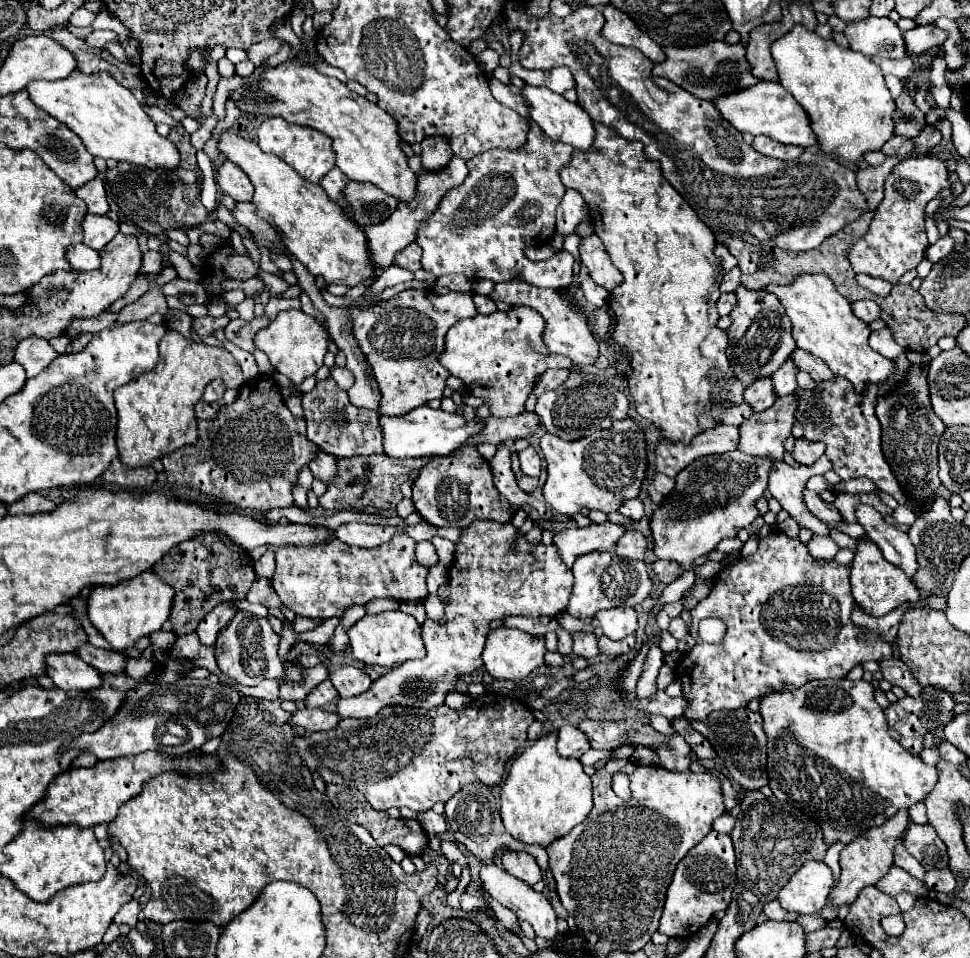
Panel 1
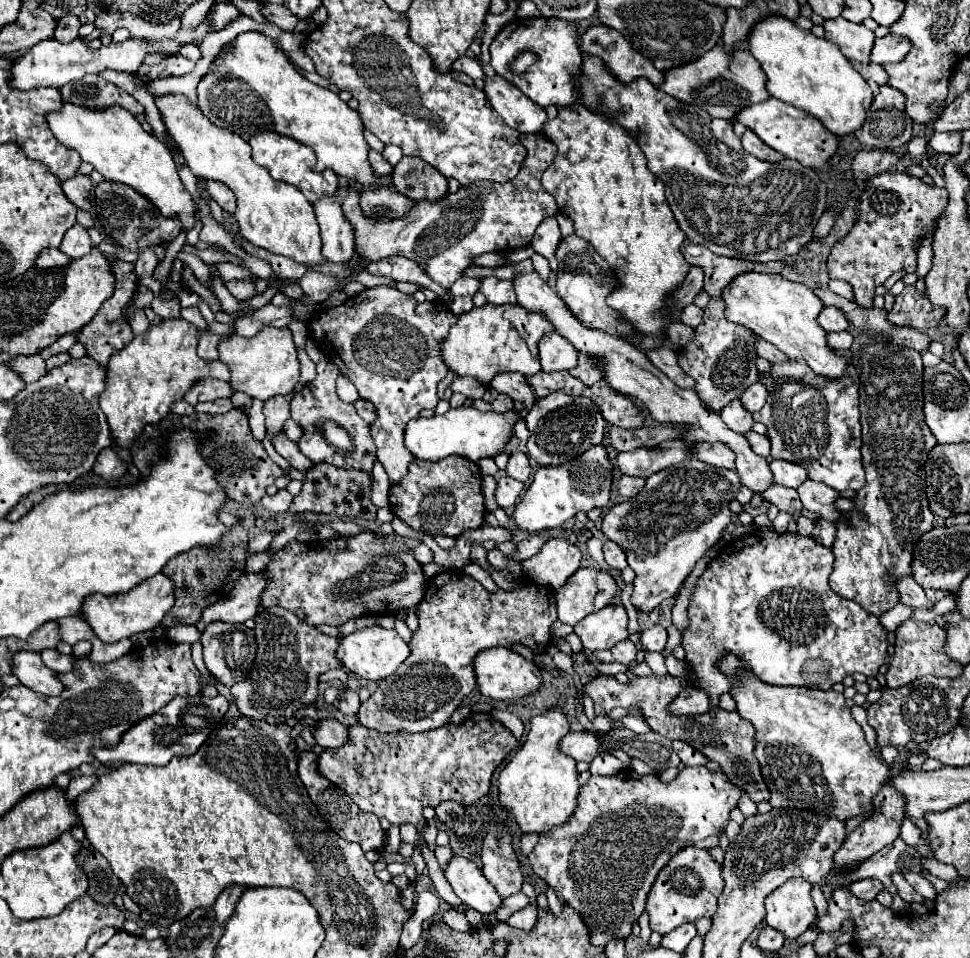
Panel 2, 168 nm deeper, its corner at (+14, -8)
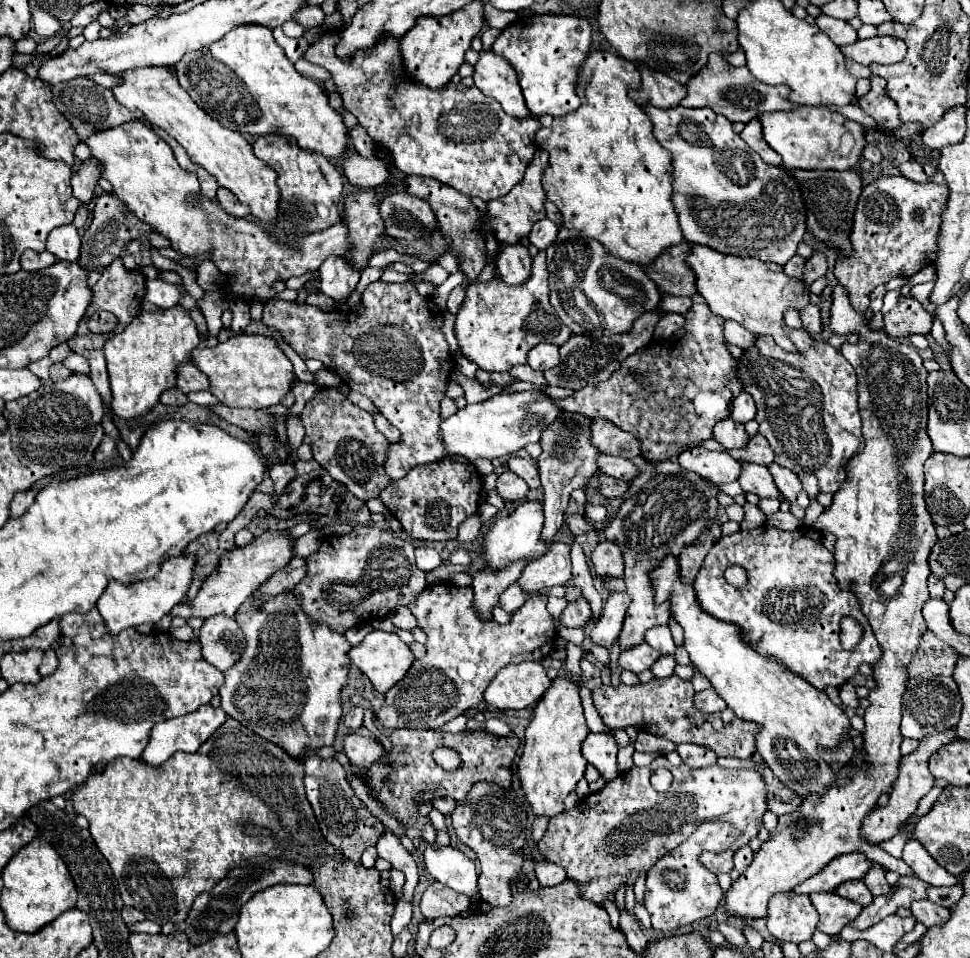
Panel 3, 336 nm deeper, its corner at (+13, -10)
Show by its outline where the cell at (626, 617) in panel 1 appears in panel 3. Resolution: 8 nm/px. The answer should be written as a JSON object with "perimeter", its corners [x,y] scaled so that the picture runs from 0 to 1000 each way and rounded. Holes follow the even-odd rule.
{"perimeter":[[[631,619],[627,623],[627,627],[625,627],[625,632],[621,636],[619,646],[614,648],[614,652],[608,659],[610,671],[621,673],[625,677],[629,677],[635,671],[637,661],[641,657],[643,640],[647,636],[647,629],[649,629],[647,619]]]}

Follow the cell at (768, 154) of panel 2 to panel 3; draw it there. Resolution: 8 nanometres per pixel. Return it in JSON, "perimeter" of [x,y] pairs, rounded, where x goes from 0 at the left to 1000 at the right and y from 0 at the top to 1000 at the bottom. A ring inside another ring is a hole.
{"perimeter":[[[775,124],[775,126],[767,133],[767,137],[763,139],[763,143],[765,143],[765,145],[771,149],[771,153],[777,156],[790,170],[806,172],[804,162],[802,162],[800,158],[796,158],[794,151],[788,147],[788,143],[786,143],[786,130],[784,130],[781,124]]]}

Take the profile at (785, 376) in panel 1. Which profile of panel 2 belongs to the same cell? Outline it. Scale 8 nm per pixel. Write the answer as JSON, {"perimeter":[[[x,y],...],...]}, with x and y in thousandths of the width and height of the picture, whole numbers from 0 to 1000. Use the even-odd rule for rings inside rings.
{"perimeter":[[[776,400],[766,412],[764,412],[764,421],[772,431],[780,431],[789,419],[791,419],[791,406],[785,400]]]}

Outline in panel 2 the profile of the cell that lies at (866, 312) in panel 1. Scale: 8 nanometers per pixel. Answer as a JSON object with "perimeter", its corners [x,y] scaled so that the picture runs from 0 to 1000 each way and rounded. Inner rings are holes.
{"perimeter":[[[848,320],[842,331],[842,337],[851,346],[871,346],[873,343],[873,333],[863,320]]]}

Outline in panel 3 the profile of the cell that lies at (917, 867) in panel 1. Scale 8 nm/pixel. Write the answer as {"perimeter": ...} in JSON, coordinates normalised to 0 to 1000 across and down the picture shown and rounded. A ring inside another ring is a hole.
{"perimeter":[[[948,938],[948,941],[940,941],[938,945],[940,949],[940,955],[953,963],[955,968],[961,968],[961,966],[971,966],[977,961],[979,957],[979,951],[975,947],[969,947],[957,938]]]}

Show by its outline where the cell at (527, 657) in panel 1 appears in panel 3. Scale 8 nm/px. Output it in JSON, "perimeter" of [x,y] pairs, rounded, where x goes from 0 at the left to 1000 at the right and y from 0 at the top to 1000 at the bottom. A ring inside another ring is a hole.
{"perimeter":[[[540,690],[518,696],[499,721],[501,734],[511,740],[540,740],[553,734],[569,715],[557,690]]]}

